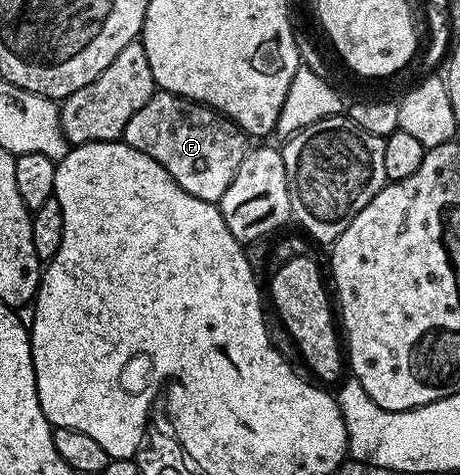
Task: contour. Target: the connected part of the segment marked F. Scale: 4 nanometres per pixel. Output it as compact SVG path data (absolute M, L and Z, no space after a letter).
M166 92L155 93L149 104L133 115L133 120L125 124L122 141L137 148L137 152L145 152L145 156L153 156L185 192L214 203L233 184L233 176L237 176L237 168L241 168L241 160L249 149L248 135L224 114Z

